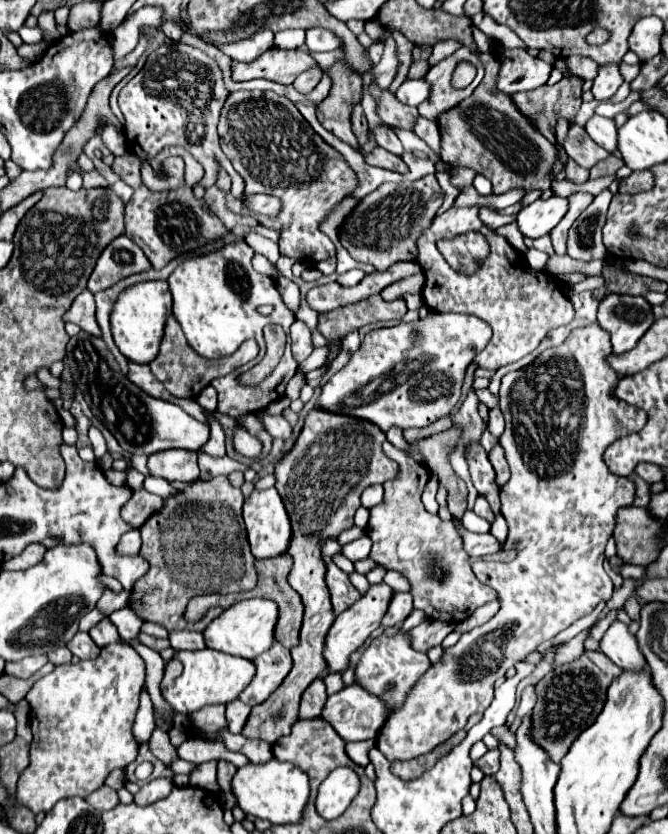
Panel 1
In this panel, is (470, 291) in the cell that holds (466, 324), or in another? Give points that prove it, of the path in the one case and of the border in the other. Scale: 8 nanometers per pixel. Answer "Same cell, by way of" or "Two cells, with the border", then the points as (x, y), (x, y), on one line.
Two cells, with the border (440, 312), (460, 312), (461, 314), (475, 315), (476, 317), (483, 319), (484, 321), (486, 321), (488, 325), (491, 325), (491, 338)

